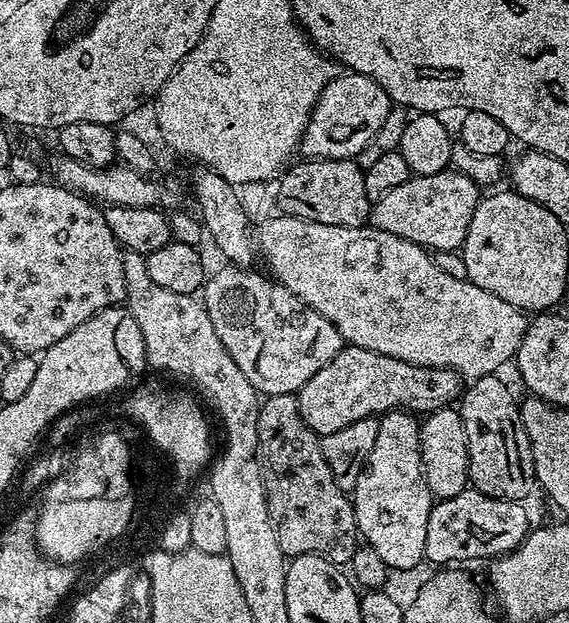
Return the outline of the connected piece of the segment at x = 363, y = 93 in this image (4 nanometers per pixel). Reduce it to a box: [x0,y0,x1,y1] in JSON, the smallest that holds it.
[300,70,392,160]

